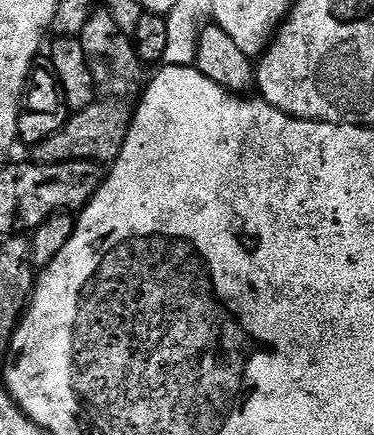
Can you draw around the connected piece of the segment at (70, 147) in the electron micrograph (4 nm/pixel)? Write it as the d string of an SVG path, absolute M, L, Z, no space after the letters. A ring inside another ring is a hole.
M95 102L88 108L82 109L80 112L75 112L67 119L65 128L61 132L54 133L49 136L45 142L37 145L33 149L33 159L39 164L59 164L60 162L76 162L77 160L93 160L99 166L109 165L111 162L118 159L122 154L122 147L126 141L126 136L130 133L130 122L132 119L131 109L126 109L125 103L118 102Z

